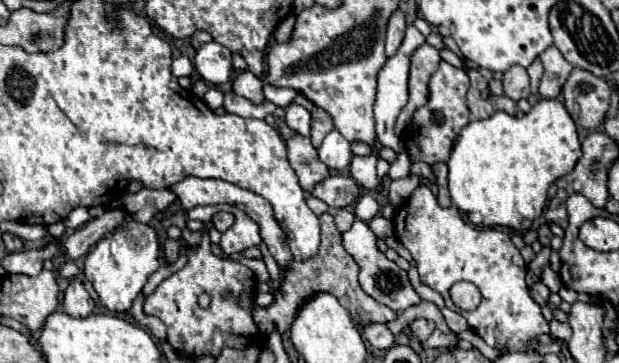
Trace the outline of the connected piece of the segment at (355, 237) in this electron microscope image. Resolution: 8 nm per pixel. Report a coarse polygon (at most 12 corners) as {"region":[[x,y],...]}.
{"region":[[356,220],[342,234],[360,266],[360,286],[376,302],[402,312],[420,302],[406,272],[376,246]]}

